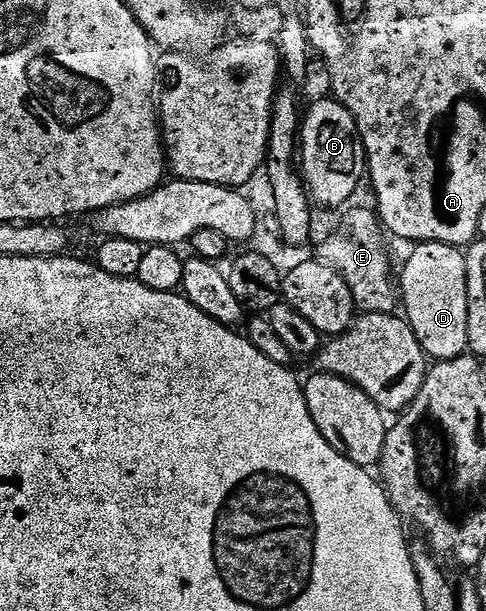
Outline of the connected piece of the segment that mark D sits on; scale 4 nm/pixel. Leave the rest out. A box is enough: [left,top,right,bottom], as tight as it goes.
[399,242,469,359]

